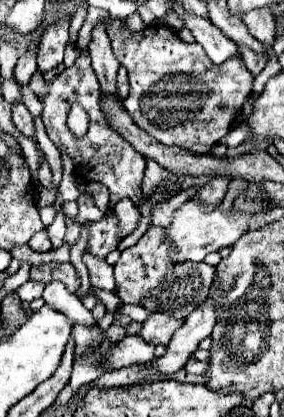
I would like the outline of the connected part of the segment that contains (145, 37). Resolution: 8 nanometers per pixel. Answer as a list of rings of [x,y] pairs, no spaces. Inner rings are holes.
[[[115,22],[109,28],[109,38],[117,60],[129,74],[131,92],[123,100],[125,110],[141,130],[165,146],[181,146],[193,154],[207,154],[233,128],[237,114],[253,92],[255,76],[245,68],[241,56],[231,56],[217,66],[207,58],[201,44],[183,42],[165,24],[153,24],[131,34]]]

